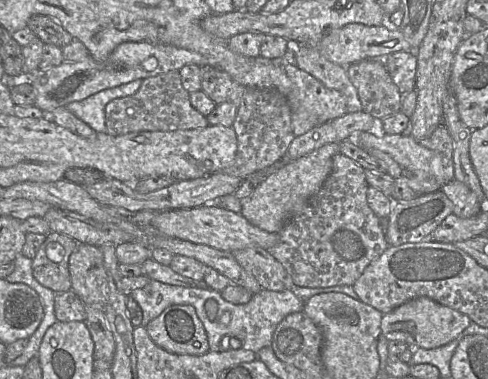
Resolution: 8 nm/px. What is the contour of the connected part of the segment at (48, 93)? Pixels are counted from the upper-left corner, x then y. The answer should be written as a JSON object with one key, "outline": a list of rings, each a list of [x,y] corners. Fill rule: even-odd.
{"outline":[[[124,42],[118,45],[104,61],[96,61],[88,56],[81,61],[64,61],[58,66],[38,69],[31,73],[31,83],[36,92],[34,105],[49,116],[58,107],[84,100],[102,90],[114,88],[135,79],[145,79],[172,70],[179,71],[187,64],[195,64],[201,68],[210,66],[205,56],[185,48],[150,42]]]}

